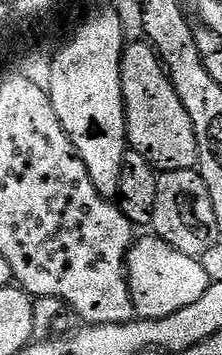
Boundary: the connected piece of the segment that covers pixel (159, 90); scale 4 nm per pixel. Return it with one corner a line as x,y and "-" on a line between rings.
140,38
122,49
122,93
126,99
128,144
147,157
163,173
198,168
202,141
199,125
194,124
178,97
161,58
153,45

